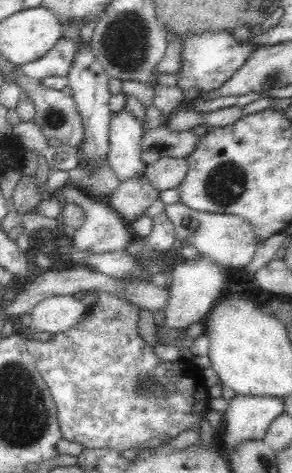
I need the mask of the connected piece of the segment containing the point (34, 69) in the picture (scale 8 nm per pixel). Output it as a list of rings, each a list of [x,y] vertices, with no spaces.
[[[60,38],[54,48],[45,56],[20,66],[22,73],[39,81],[46,77],[68,75],[77,56],[79,44],[79,40],[76,39]]]

